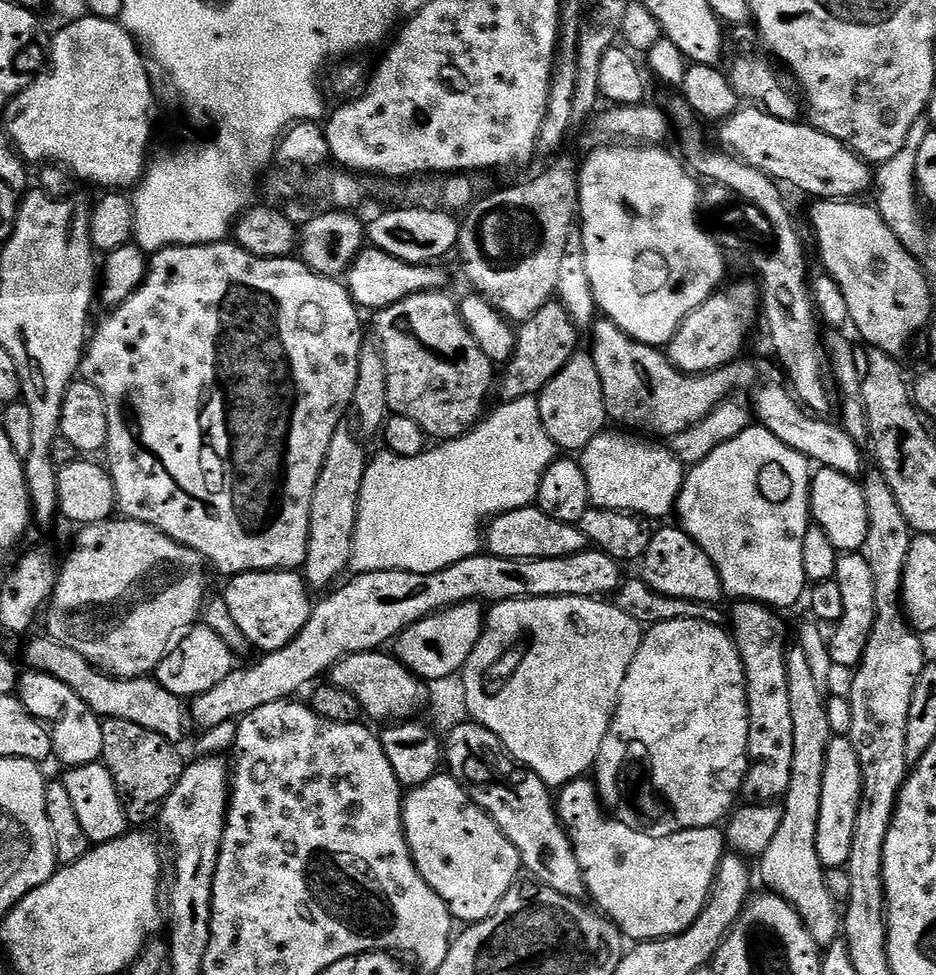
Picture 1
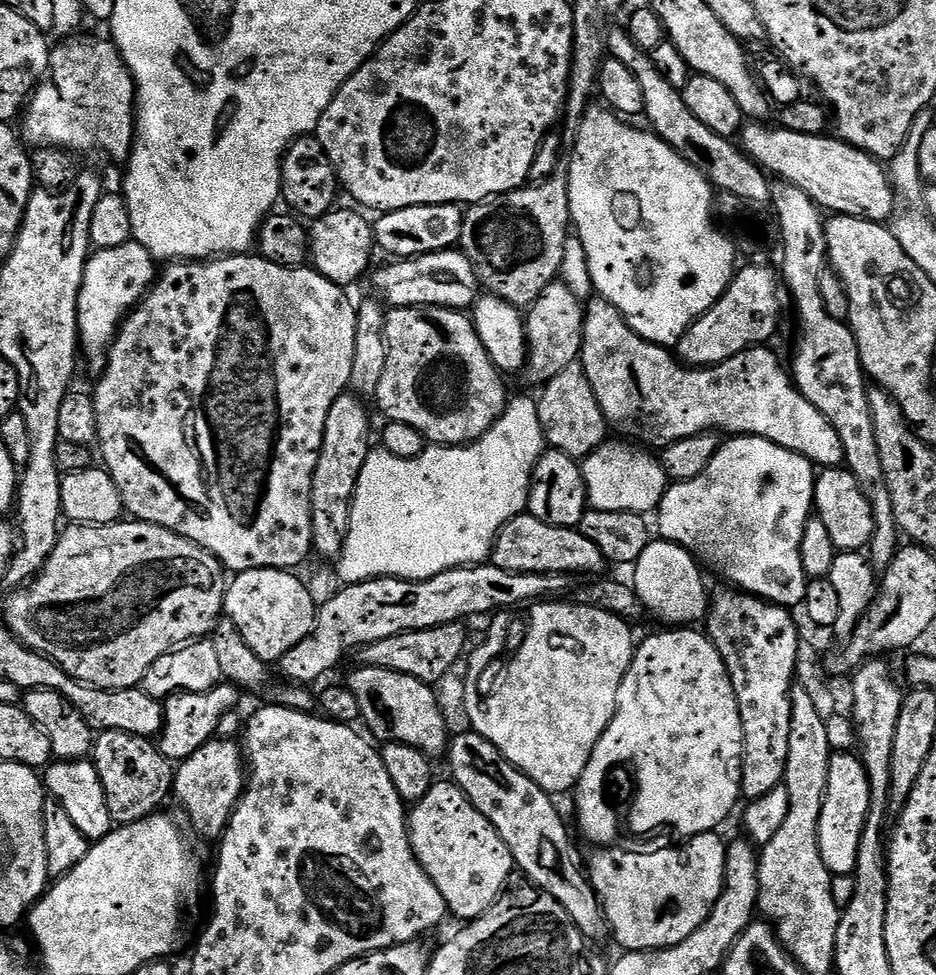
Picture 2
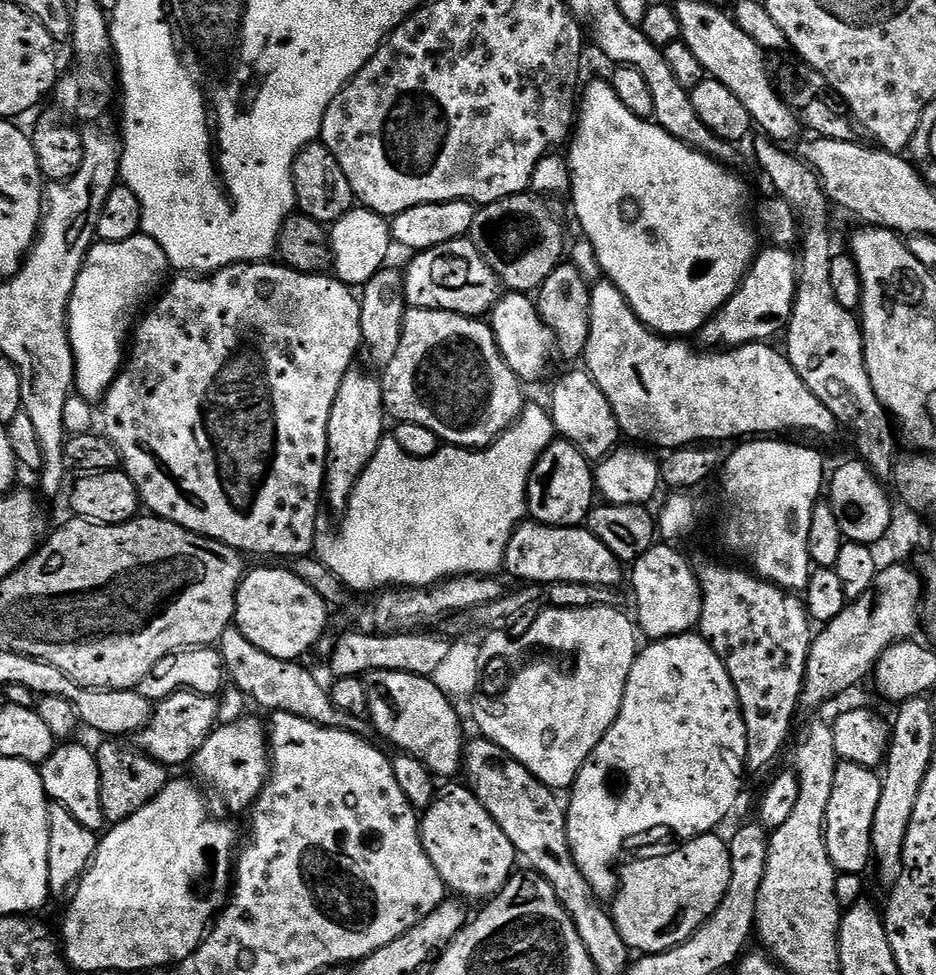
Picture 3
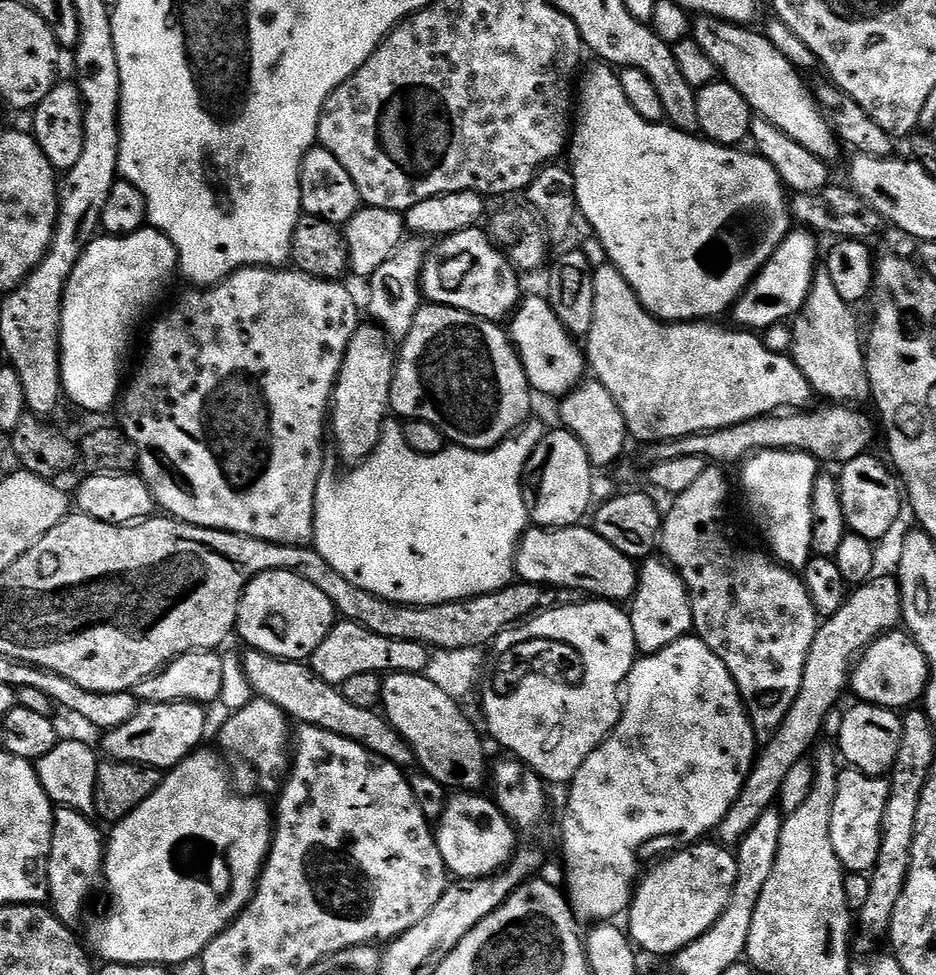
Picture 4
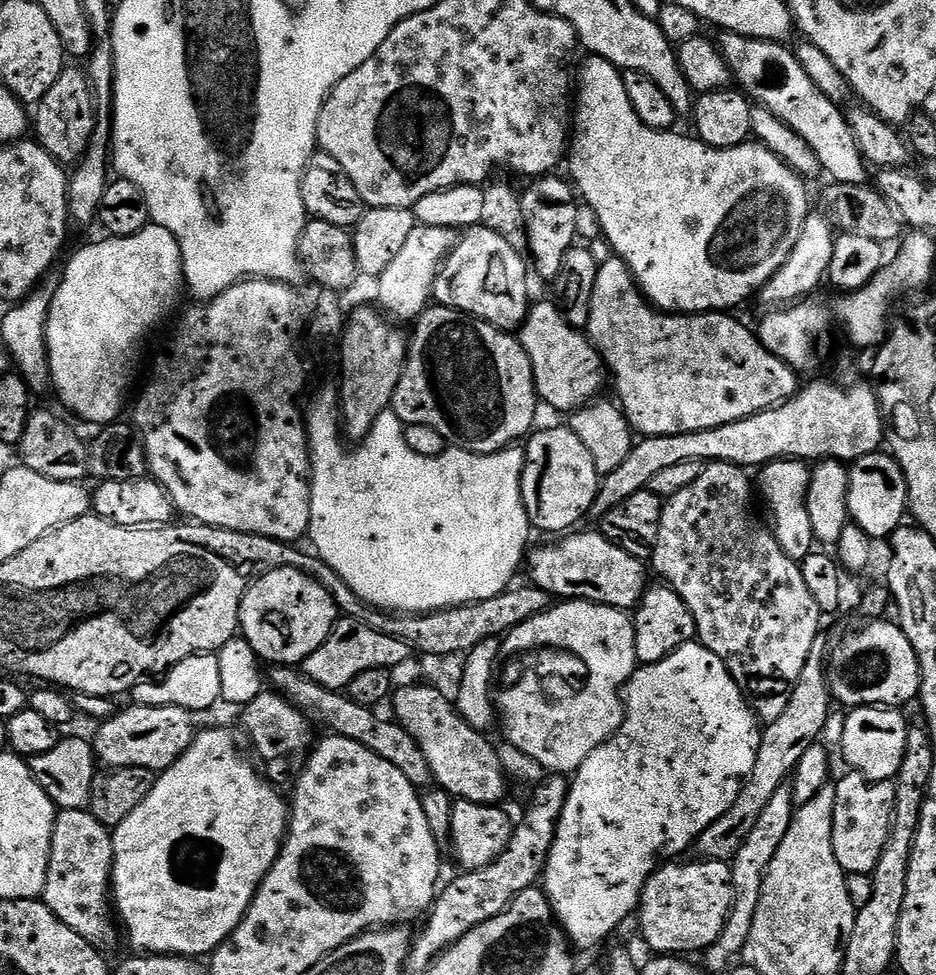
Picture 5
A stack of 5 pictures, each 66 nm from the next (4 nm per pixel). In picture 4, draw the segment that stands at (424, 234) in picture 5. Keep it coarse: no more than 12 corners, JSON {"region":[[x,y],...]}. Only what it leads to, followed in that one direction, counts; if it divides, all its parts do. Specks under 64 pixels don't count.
{"region":[[408,238],[367,281],[368,312],[402,342],[422,306],[430,248]]}

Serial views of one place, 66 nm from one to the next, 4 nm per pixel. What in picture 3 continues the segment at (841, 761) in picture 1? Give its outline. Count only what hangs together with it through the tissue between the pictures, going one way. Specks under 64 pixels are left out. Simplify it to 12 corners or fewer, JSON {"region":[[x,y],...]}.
{"region":[[837,763],[824,837],[837,873],[873,863],[873,769]]}

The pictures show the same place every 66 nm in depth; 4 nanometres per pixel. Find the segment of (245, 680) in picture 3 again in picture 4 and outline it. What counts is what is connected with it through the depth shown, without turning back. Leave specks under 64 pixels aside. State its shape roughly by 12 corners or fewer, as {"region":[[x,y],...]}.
{"region":[[242,656],[253,693],[289,721],[338,734],[405,770],[412,748],[307,663]]}

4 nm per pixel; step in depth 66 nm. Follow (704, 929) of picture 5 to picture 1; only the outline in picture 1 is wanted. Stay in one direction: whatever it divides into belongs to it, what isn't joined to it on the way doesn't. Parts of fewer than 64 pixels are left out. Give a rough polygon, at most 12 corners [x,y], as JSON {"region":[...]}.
{"region":[[571,780],[554,809],[587,895],[629,941],[704,913],[719,827],[643,836]]}

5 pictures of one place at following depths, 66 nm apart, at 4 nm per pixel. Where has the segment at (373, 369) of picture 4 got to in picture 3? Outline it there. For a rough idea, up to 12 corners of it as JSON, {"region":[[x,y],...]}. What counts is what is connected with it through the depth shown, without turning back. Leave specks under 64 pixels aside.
{"region":[[349,370],[328,427],[323,499],[343,513],[386,435],[384,386]]}

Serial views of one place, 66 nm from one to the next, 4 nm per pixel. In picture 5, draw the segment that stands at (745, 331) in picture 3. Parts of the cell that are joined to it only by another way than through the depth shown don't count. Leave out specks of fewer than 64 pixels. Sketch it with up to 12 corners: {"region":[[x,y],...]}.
{"region":[[809,211],[790,258],[758,300],[779,310],[819,293],[834,258],[834,225]]}

